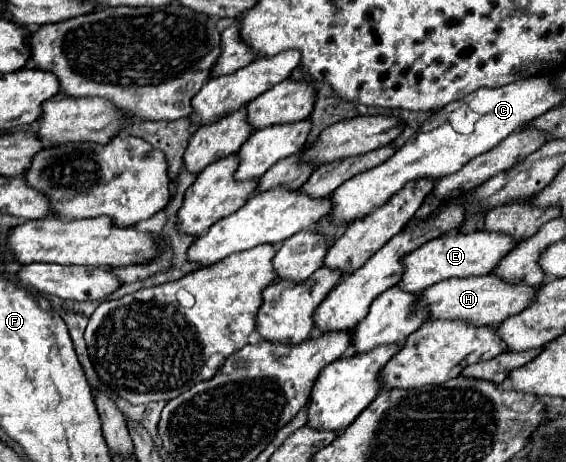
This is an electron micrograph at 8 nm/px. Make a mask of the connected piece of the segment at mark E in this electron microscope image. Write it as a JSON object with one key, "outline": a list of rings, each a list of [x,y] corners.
{"outline":[[[472,231],[468,235],[442,235],[438,239],[432,239],[424,243],[424,247],[418,247],[416,251],[404,255],[400,259],[404,273],[400,281],[396,283],[398,289],[408,293],[420,293],[424,287],[430,287],[434,283],[452,279],[452,277],[472,277],[472,275],[488,275],[496,261],[500,261],[508,251],[512,251],[512,243],[504,239],[502,235],[488,235],[486,231]]]}

